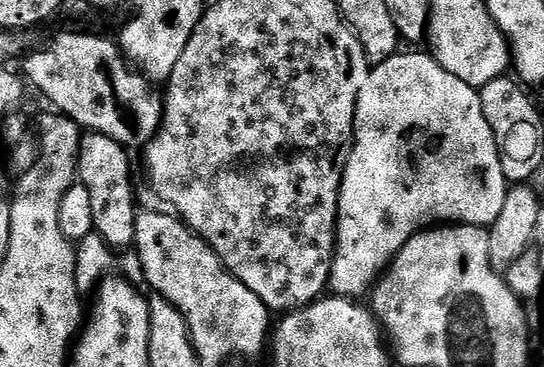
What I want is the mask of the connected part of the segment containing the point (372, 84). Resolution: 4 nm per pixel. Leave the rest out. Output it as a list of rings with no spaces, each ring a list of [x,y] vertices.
[[[404,52],[375,66],[358,95],[356,136],[340,188],[336,254],[332,260],[330,289],[338,297],[360,299],[364,292],[365,296],[415,233],[439,226],[439,221],[491,227],[506,203],[510,179],[502,171],[494,131],[482,115],[479,92],[450,75],[427,52]]]

